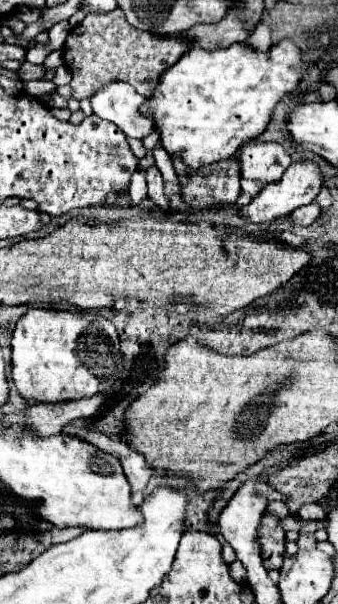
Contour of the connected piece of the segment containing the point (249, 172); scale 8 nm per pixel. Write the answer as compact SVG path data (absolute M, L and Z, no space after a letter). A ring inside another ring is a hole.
M247 141L237 155L241 165L241 191L257 197L259 191L269 185L281 181L287 165L291 165L291 157L277 143L255 143Z

